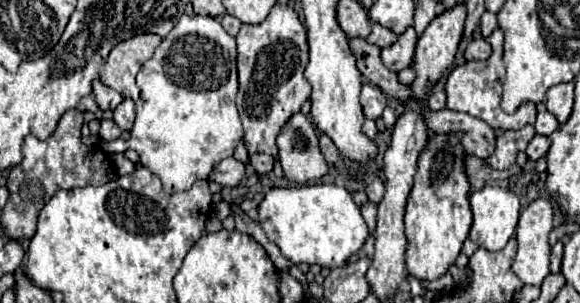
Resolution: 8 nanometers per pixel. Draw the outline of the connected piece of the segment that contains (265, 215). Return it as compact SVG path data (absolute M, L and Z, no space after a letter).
M315 184L301 188L273 188L265 194L259 204L259 224L265 230L267 238L281 248L281 254L289 258L293 264L319 264L321 268L341 268L347 266L347 260L357 254L371 230L367 228L359 206L353 202L353 196L337 184Z

